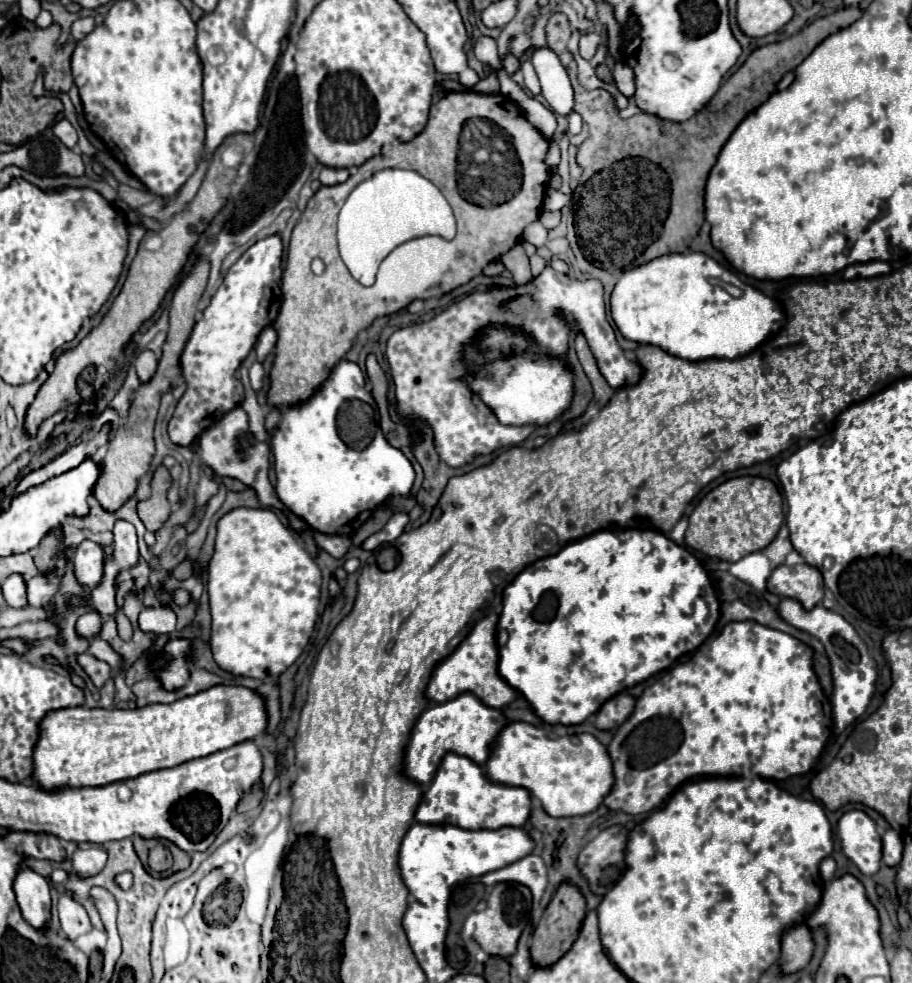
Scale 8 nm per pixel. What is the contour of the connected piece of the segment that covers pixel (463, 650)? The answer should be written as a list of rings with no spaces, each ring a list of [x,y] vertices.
[[[489,614],[487,618],[483,618],[471,630],[471,634],[457,646],[457,650],[435,668],[431,682],[427,686],[429,700],[447,702],[447,700],[457,698],[463,692],[475,694],[481,702],[485,702],[491,708],[503,708],[515,700],[517,690],[513,686],[509,686],[503,678],[499,678],[499,670],[497,670],[497,666],[499,666],[499,650],[495,644],[497,620],[499,620],[497,614]]]

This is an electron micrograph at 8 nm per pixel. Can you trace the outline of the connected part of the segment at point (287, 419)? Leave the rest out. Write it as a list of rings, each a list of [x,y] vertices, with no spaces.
[[[341,360],[339,364],[335,364],[329,378],[321,384],[319,390],[313,392],[311,398],[283,410],[281,422],[273,434],[277,496],[291,514],[301,518],[305,524],[309,524],[317,532],[353,536],[355,530],[371,516],[371,512],[377,506],[383,504],[385,498],[389,498],[393,494],[407,496],[413,486],[415,472],[413,472],[411,462],[403,456],[403,452],[399,452],[385,440],[379,426],[375,430],[373,440],[363,450],[355,450],[341,440],[337,422],[339,424],[341,422],[367,422],[367,428],[371,428],[371,420],[373,420],[375,412],[369,404],[375,407],[373,396],[365,390],[365,382],[363,382],[363,374],[361,374],[359,366],[353,362]]]

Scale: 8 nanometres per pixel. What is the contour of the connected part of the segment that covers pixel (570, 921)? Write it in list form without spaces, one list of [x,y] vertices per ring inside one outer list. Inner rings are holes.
[[[561,884],[557,888],[557,892],[553,894],[549,906],[543,912],[543,918],[539,922],[539,926],[533,932],[533,942],[531,942],[531,958],[537,966],[551,966],[555,964],[569,948],[571,944],[577,940],[579,928],[583,924],[585,918],[585,898],[579,892],[577,886],[573,884]]]

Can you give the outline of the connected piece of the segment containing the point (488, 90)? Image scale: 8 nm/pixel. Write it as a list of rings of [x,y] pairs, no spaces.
[[[491,70],[491,74],[485,78],[485,80],[479,80],[473,90],[475,92],[483,92],[483,94],[493,94],[497,92],[497,86],[499,86],[499,78],[497,78],[497,72]]]

